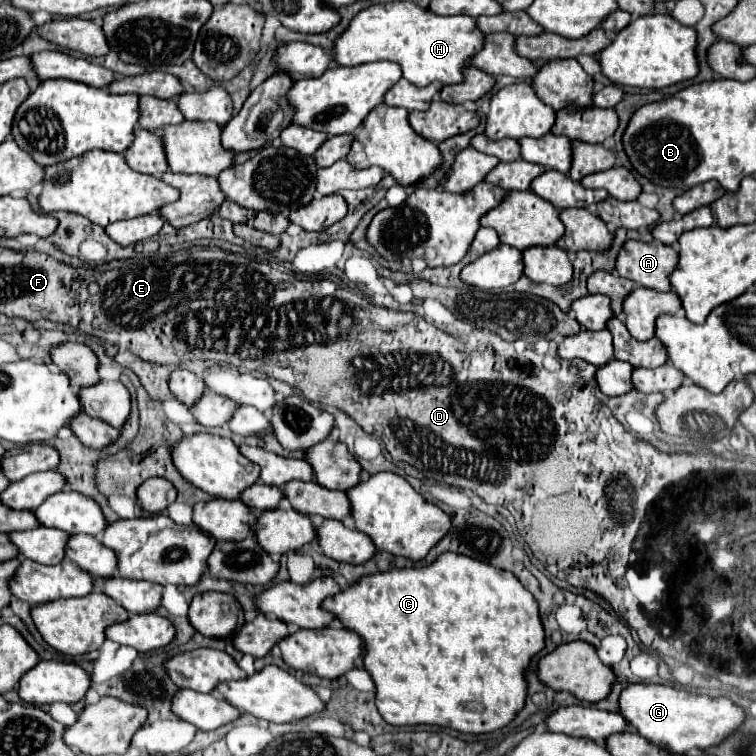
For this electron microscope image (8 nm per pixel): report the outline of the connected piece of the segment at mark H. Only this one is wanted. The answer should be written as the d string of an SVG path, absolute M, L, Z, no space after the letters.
M412 1L376 3L354 15L350 25L334 39L336 65L362 65L370 61L394 61L402 67L402 77L416 87L426 87L432 81L460 83L462 67L482 47L482 31L472 17L434 15Z

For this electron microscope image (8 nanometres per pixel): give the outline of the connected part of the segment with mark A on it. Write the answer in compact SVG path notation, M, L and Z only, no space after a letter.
M628 239L616 257L616 271L642 287L668 291L668 275L676 267L676 261L678 253L674 247Z

